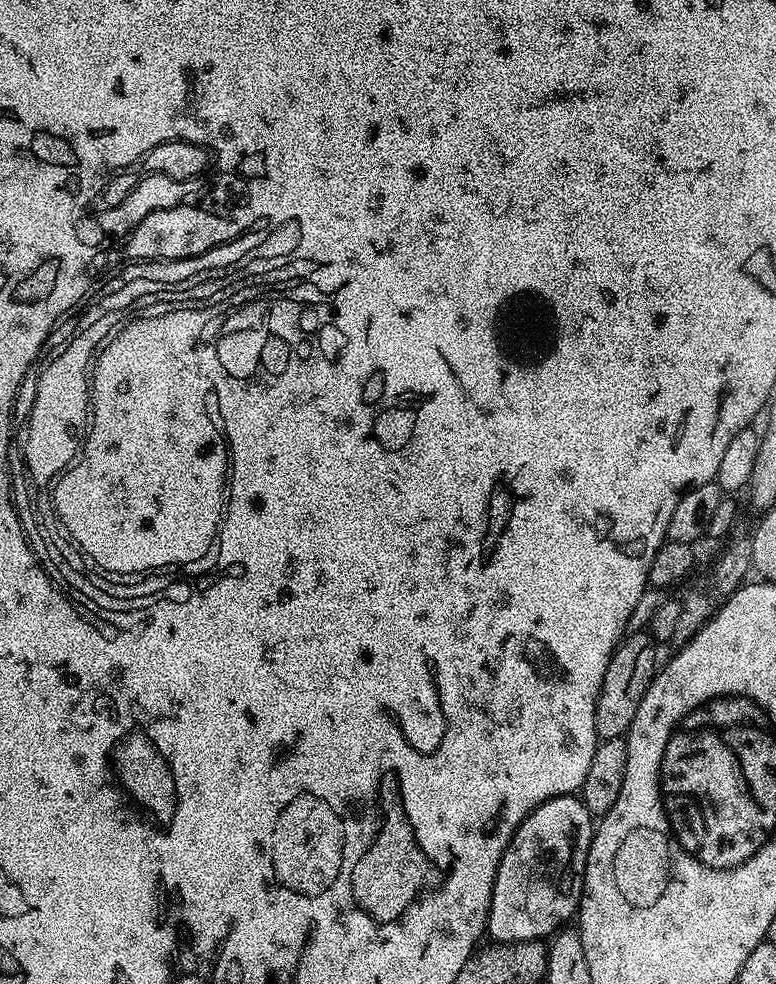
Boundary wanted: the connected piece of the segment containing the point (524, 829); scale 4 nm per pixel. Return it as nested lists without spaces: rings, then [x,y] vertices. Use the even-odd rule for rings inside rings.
[[[579,795],[555,796],[546,802],[542,802],[530,815],[523,820],[518,827],[516,833],[512,836],[512,840],[506,846],[506,850],[502,854],[502,862],[498,862],[498,874],[494,878],[494,890],[490,898],[490,910],[488,911],[487,935],[498,944],[517,944],[518,942],[526,942],[527,940],[543,941],[545,938],[551,938],[569,923],[568,920],[577,915],[580,906],[580,895],[584,889],[584,867],[586,866],[586,858],[588,851],[592,845],[592,834],[594,831],[594,818],[586,810],[584,801]]]

